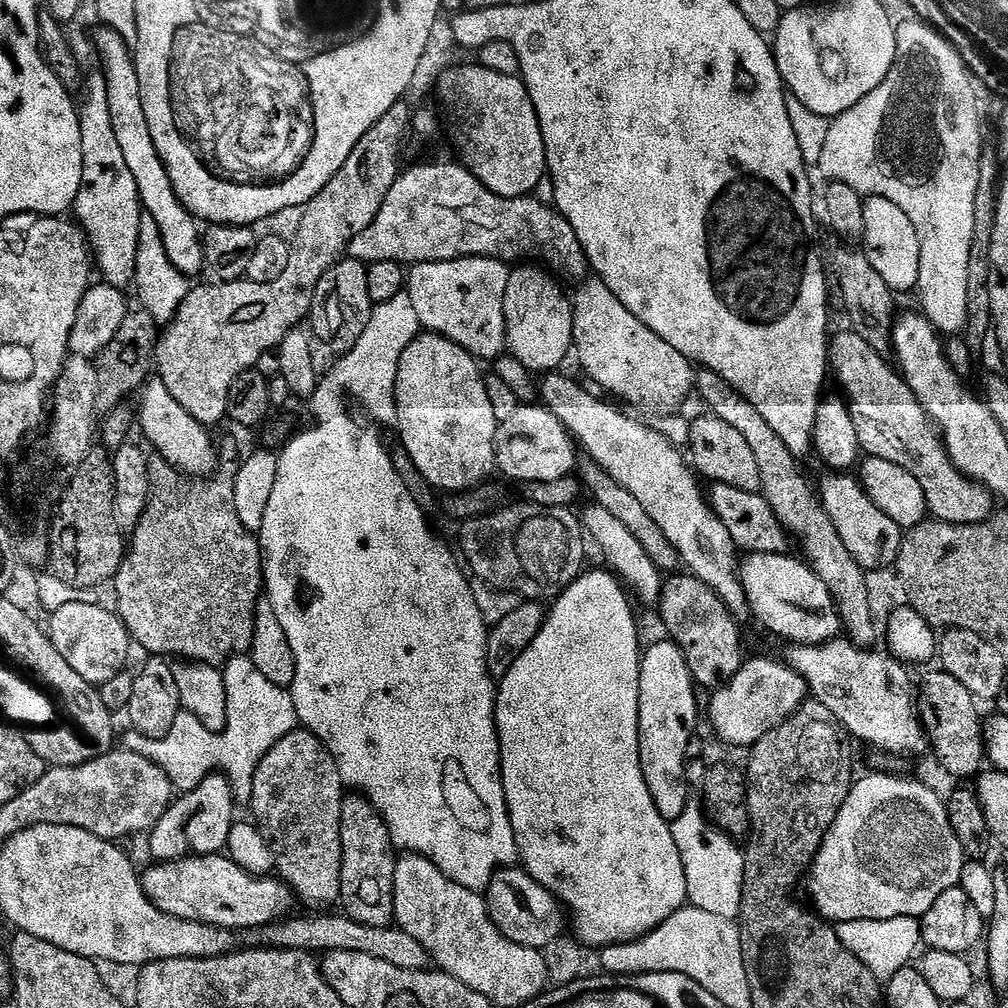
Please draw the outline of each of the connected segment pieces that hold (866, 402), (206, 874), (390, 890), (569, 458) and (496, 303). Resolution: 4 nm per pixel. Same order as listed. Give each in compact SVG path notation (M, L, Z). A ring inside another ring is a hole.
M851 330L833 335L830 340L832 368L844 387L843 395L861 449L865 453L868 451L869 457L885 460L886 463L908 466L912 460L917 466L915 476L929 503L929 513L935 519L948 524L984 523L993 513L993 495L954 467L943 450L939 437L934 436L935 429L930 427L931 429L924 430L928 417L906 381L897 371L890 370L866 340L863 335Z
M227 855L188 857L185 860L171 861L167 868L168 898L156 898L154 902L159 911L166 916L241 932L277 923L291 913L289 911L292 908L294 894L283 881L276 878L252 876Z
M363 794L345 795L341 814L341 894L339 903L344 904L343 911L350 919L356 920L360 924L369 924L371 928L386 928L393 923L394 886L392 879L396 877L397 859L397 849L393 845L392 835L380 811Z
M522 406L505 413L497 423L495 458L497 471L520 484L530 481L553 481L571 475L578 464L576 444L565 426L546 407Z
M464 256L462 259L417 264L407 273L406 294L423 329L454 341L481 359L494 358L501 353L504 354L507 349L502 295L509 271L509 267L503 261L484 256Z

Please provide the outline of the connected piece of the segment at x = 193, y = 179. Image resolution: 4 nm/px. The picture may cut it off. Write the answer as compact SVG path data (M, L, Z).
M152 80L152 82L148 82L148 86L150 86L150 92L152 92L152 96L148 96L148 102L147 100L143 100L144 96L140 96L140 101L143 105L143 115L146 118L154 146L156 146L163 166L167 170L167 174L172 182L173 190L179 201L183 203L191 215L203 223L206 221L206 224L251 227L256 225L256 222L260 222L278 212L292 210L292 202L294 200L284 200L280 194L274 194L274 190L261 190L258 184L238 186L234 183L237 181L226 179L232 181L228 182L214 176L204 166L195 152L196 148L190 142L186 141L181 146L176 146L178 144L178 136L174 136L174 126L170 126L172 122L170 122L170 114L168 114L168 101L174 93L172 80L162 80L160 88L156 88L156 80Z

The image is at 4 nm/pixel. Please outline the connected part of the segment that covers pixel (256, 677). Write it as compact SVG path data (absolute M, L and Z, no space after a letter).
M237 654L227 661L222 668L226 686L226 702L229 706L236 705L238 702L241 714L246 716L246 722L242 722L241 718L233 715L229 717L228 724L224 728L224 732L232 732L232 740L234 736L238 736L238 740L250 740L250 736L254 740L266 740L272 748L282 738L286 738L286 734L295 731L300 724L300 719L296 713L296 707L292 701L292 693L287 688L280 688L270 679L266 678L262 671L252 661L251 655Z

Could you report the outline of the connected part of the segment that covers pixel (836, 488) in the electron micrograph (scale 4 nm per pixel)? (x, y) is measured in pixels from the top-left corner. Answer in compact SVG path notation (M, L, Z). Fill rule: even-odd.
M828 474L818 485L818 495L824 505L830 522L837 528L838 534L845 543L846 550L856 559L864 570L872 570L881 562L884 551L888 548L888 536L898 532L898 527L886 513L875 504L865 491L864 485L852 474Z

